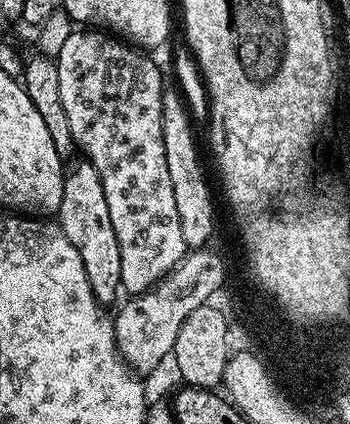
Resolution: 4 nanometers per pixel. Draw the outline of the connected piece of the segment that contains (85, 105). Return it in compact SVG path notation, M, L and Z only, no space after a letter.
M80 27L77 31L69 32L66 43L55 54L54 60L58 69L59 94L62 106L66 109L66 118L69 120L70 131L77 146L83 151L83 156L98 171L102 179L102 191L106 191L106 208L110 210L110 223L114 223L114 235L118 239L118 251L122 259L122 279L120 284L123 292L128 295L139 295L147 289L155 289L186 256L186 246L182 239L182 223L178 223L178 203L174 203L174 183L170 183L170 167L166 167L166 143L162 123L164 122L164 77L160 69L151 61L147 52L133 47L129 42L116 35L109 35L104 31L93 31L88 27Z

